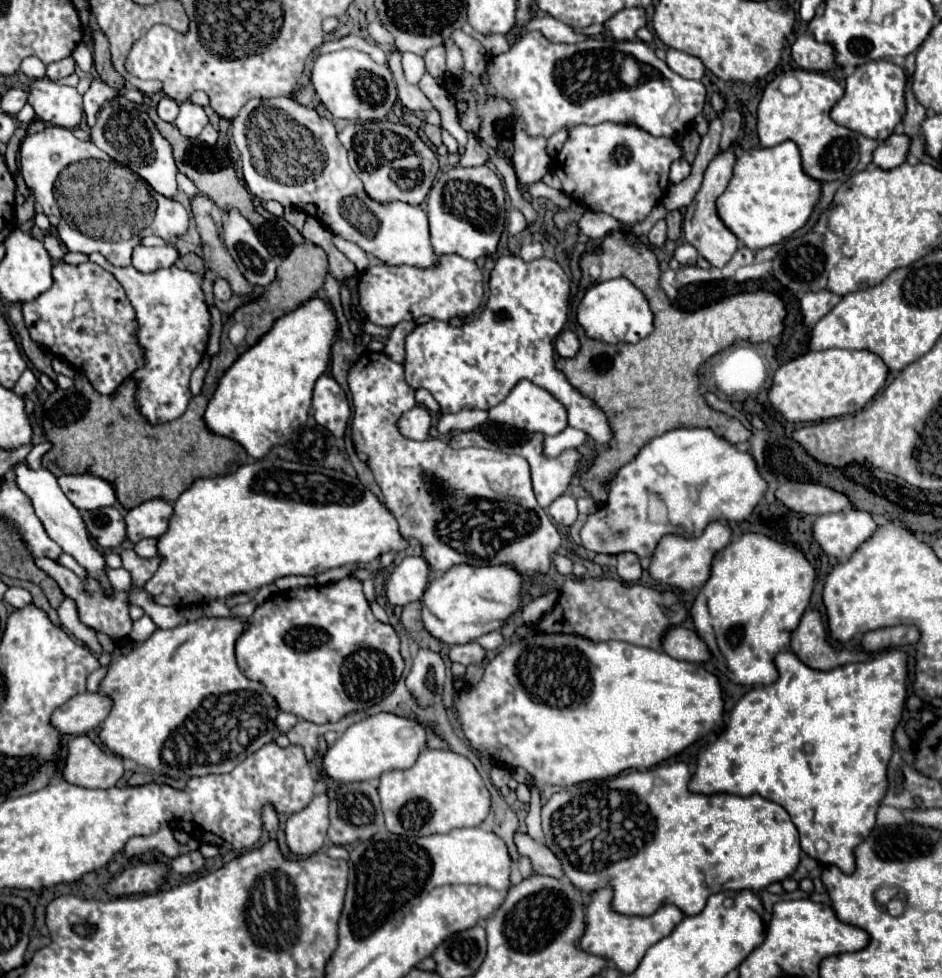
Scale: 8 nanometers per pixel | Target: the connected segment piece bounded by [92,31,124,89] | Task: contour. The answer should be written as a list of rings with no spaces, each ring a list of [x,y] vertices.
[[[92,31],[92,39],[94,39],[94,67],[98,71],[98,75],[114,89],[122,89],[124,79],[120,73],[116,73],[116,69],[112,67],[110,61],[110,43],[104,37],[104,33]]]

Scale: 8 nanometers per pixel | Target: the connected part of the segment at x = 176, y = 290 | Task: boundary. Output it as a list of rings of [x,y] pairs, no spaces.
[[[92,253],[88,259],[96,265],[100,265],[102,269],[110,271],[120,281],[120,285],[124,287],[124,291],[128,295],[128,301],[132,303],[132,307],[136,311],[136,321],[138,321],[136,339],[144,351],[144,365],[132,373],[132,379],[136,381],[136,407],[138,407],[140,415],[150,425],[170,423],[170,421],[178,419],[186,411],[188,401],[192,399],[192,393],[188,387],[190,375],[202,361],[202,357],[206,353],[206,345],[208,345],[210,315],[208,315],[208,305],[206,305],[204,293],[202,293],[202,277],[192,271],[178,269],[176,265],[172,265],[168,269],[158,269],[158,271],[146,275],[146,273],[136,271],[134,267],[114,267],[100,253]]]

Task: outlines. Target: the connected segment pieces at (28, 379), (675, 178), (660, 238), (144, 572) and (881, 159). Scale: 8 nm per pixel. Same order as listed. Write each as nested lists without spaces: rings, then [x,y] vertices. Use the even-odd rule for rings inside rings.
[[[26,369],[26,371],[22,373],[22,377],[16,381],[16,385],[14,385],[12,391],[14,391],[16,395],[28,395],[30,391],[34,391],[36,383],[38,383],[38,379],[34,377],[34,373],[32,373],[30,369]]]
[[[682,157],[682,159],[678,159],[678,161],[674,161],[672,163],[672,167],[670,167],[670,183],[680,183],[680,181],[684,181],[688,175],[690,175],[690,163]]]
[[[658,221],[648,233],[648,243],[656,245],[656,247],[662,247],[664,241],[666,241],[666,221]]]
[[[126,549],[126,551],[122,551],[122,563],[124,563],[124,569],[130,571],[134,585],[142,587],[156,573],[156,569],[160,565],[160,557],[142,559],[132,549]]]
[[[890,135],[886,141],[882,141],[874,153],[872,153],[872,163],[878,169],[894,169],[904,163],[906,153],[908,153],[910,139],[906,135]]]

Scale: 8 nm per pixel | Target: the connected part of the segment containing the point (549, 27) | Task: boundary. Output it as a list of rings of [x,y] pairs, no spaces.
[[[546,15],[542,19],[540,17],[534,17],[527,23],[526,29],[529,31],[540,29],[554,43],[578,43],[578,41],[584,41],[586,39],[584,33],[576,33],[572,27],[556,21],[550,15]]]

